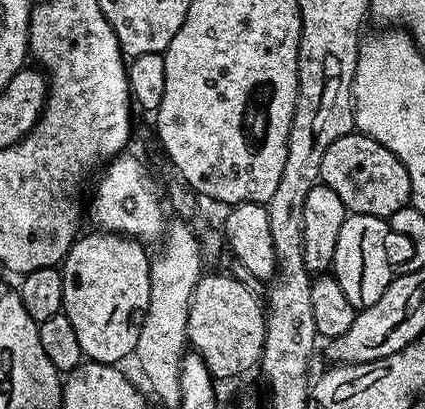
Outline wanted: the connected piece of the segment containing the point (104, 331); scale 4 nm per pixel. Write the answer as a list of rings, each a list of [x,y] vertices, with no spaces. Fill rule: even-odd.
[[[92,231],[78,236],[69,249],[69,254],[61,262],[61,278],[63,279],[63,312],[71,319],[71,327],[75,327],[75,336],[79,338],[82,354],[90,361],[98,361],[104,365],[117,365],[125,356],[132,354],[137,348],[139,331],[149,306],[150,254],[145,254],[146,246],[142,242],[123,237],[120,233]]]

